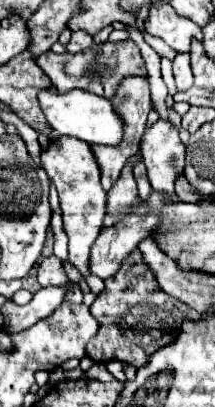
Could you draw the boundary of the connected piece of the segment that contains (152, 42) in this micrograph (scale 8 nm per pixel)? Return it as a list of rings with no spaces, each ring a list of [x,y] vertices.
[[[147,32],[142,33],[145,41],[159,53],[160,57],[166,57],[173,61],[175,58],[176,52],[171,49],[162,39],[152,36]]]

